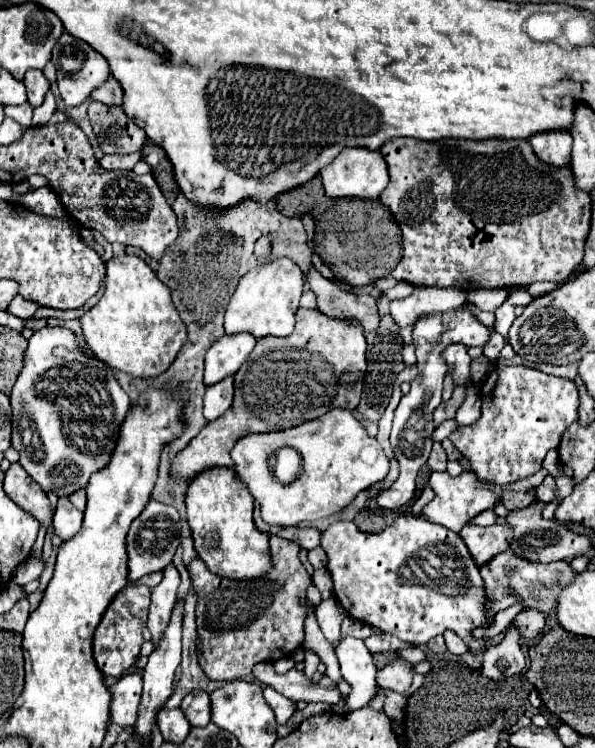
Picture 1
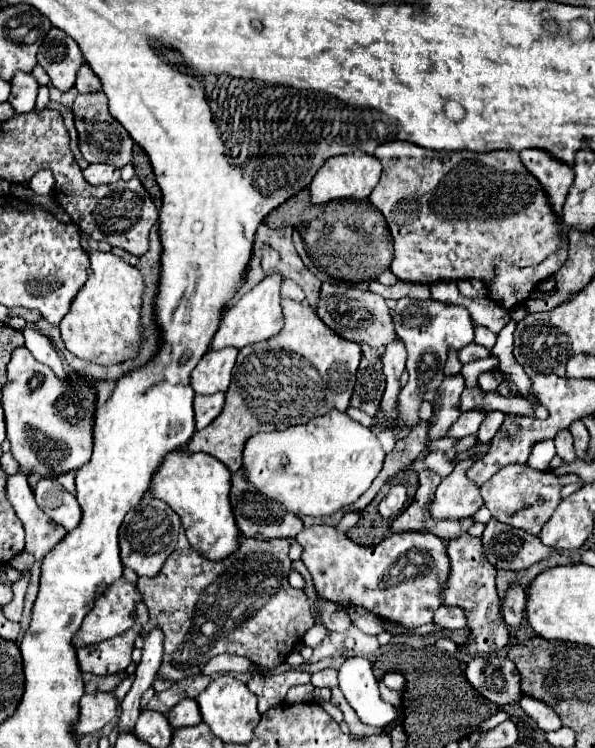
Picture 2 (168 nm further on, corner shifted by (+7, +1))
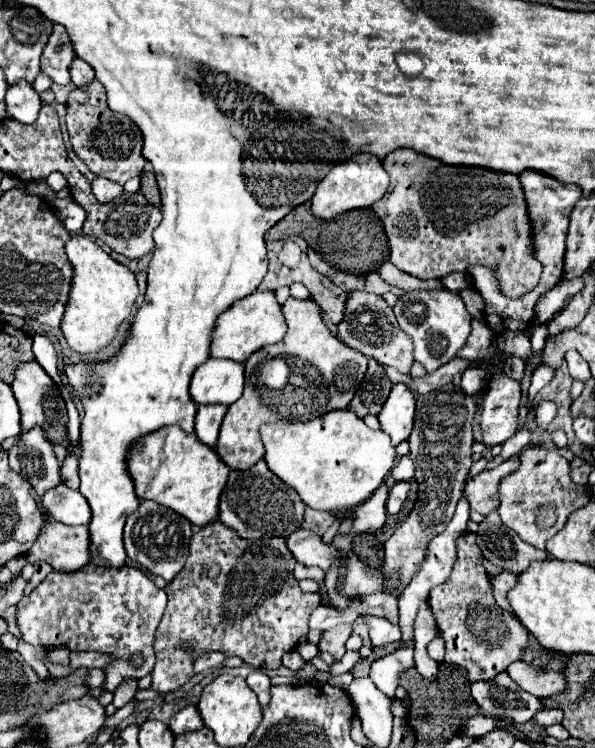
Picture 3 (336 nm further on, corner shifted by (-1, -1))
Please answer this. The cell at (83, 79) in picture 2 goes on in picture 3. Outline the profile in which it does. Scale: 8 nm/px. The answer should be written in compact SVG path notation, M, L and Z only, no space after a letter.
M75 58L73 64L71 64L71 82L73 82L75 86L83 88L83 86L91 84L93 80L95 80L93 68L91 68L87 62L83 62L81 58Z

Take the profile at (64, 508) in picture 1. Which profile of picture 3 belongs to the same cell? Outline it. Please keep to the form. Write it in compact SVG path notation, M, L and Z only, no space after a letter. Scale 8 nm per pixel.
M63 482L43 494L41 508L53 516L53 520L71 526L87 526L91 520L91 510L83 494L79 490L67 488Z

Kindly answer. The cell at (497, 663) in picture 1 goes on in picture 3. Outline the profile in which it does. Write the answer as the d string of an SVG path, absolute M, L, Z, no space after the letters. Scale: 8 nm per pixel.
M507 670L499 672L493 680L477 680L471 684L471 696L493 718L511 718L519 724L533 718L541 710L539 698L517 688L519 684L509 678Z

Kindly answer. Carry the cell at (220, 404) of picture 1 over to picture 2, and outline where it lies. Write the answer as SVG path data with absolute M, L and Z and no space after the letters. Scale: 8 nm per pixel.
M217 392L213 396L195 396L195 428L197 430L203 430L207 424L211 424L221 408L223 408L223 402L225 402L225 394L223 392Z

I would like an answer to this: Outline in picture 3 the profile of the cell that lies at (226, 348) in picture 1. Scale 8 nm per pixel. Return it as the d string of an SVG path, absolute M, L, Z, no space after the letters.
M209 358L191 378L191 398L197 404L233 404L243 394L243 364L227 358Z

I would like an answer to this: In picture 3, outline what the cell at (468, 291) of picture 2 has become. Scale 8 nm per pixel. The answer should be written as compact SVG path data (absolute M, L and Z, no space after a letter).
M453 272L453 276L445 276L445 288L447 290L453 290L453 292L463 292L467 290L471 284L469 284L469 276L463 274L463 272Z

